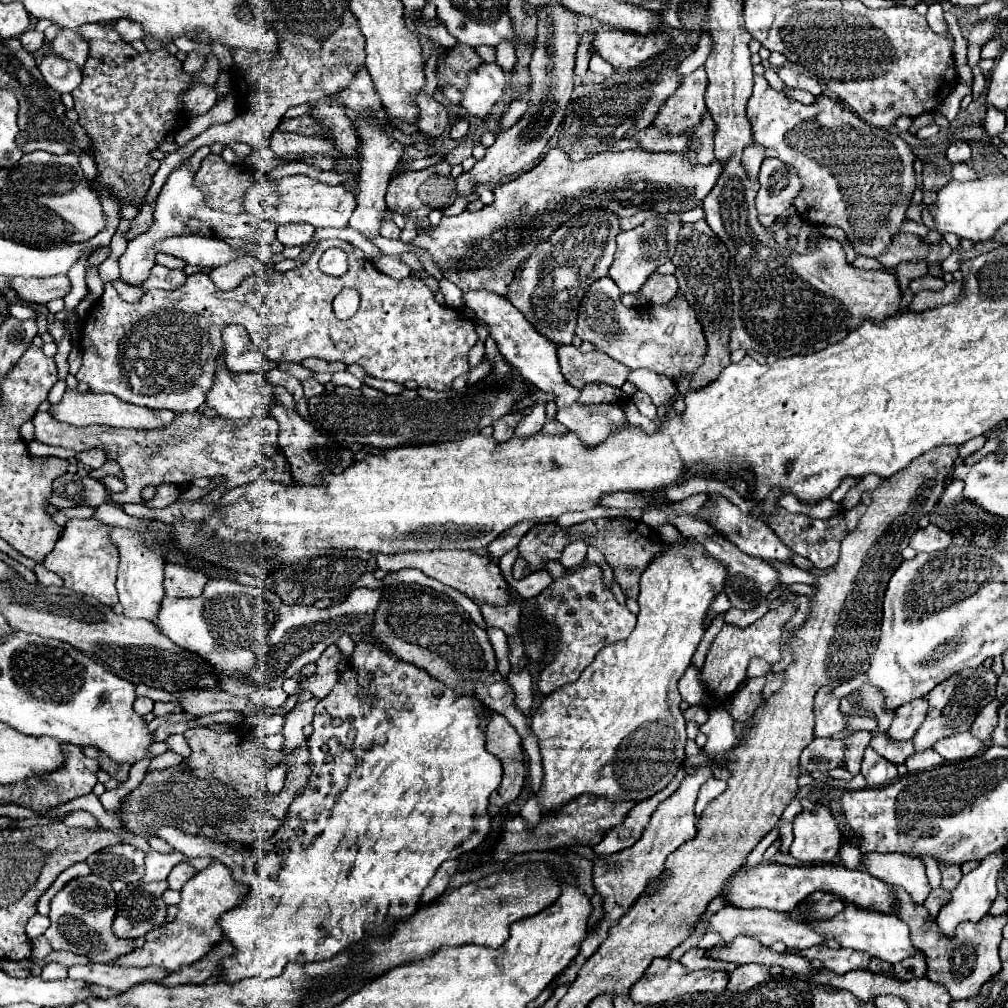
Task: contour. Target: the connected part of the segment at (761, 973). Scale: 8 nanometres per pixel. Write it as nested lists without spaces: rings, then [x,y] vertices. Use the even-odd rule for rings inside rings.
[[[740,965],[734,971],[730,971],[730,991],[746,991],[754,985],[760,985],[770,977],[770,967],[766,965]]]

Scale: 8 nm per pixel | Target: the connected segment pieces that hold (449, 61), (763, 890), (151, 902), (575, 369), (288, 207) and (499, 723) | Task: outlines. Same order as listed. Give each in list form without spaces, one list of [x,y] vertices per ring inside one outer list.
[[[454,45],[452,49],[446,49],[446,55],[436,65],[436,77],[438,87],[454,85],[458,91],[466,89],[466,81],[470,71],[474,71],[478,65],[482,65],[482,57],[468,45]]]
[[[756,865],[752,869],[740,867],[732,877],[728,887],[722,891],[724,899],[742,909],[756,909],[756,907],[766,907],[772,911],[784,911],[794,909],[804,897],[816,893],[816,891],[826,891],[838,895],[846,905],[858,905],[860,909],[874,909],[878,913],[898,913],[898,899],[894,897],[894,889],[886,885],[884,881],[872,877],[866,871],[856,871],[856,869],[846,869],[842,865],[802,865],[802,867],[788,867],[788,865]]]
[[[158,881],[158,883],[130,883],[124,891],[118,893],[116,897],[116,917],[114,917],[114,925],[112,931],[118,939],[136,939],[136,937],[144,937],[148,931],[160,927],[166,923],[166,909],[168,905],[162,901],[162,893],[168,889],[166,881]]]
[[[572,344],[558,347],[558,361],[562,365],[566,381],[580,389],[588,383],[608,383],[622,387],[630,371],[626,369],[626,365],[614,361],[602,351],[594,349],[592,352],[582,353]]]
[[[292,175],[282,179],[264,177],[254,183],[244,195],[244,209],[258,219],[270,219],[274,223],[310,223],[314,227],[346,227],[352,211],[356,209],[354,193],[346,191],[342,185],[324,185],[308,175]]]
[[[486,711],[482,719],[486,721],[482,727],[486,733],[486,749],[498,755],[504,769],[500,787],[490,795],[490,805],[502,807],[514,801],[524,785],[524,749],[516,729],[500,713]]]

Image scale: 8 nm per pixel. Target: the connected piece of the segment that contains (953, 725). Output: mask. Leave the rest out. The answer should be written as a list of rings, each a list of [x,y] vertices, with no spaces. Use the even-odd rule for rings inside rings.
[[[980,665],[978,669],[964,669],[962,673],[956,673],[954,677],[942,681],[942,685],[938,685],[934,693],[930,693],[928,715],[912,739],[916,751],[930,749],[940,737],[948,737],[954,731],[968,731],[978,711],[996,697],[996,681],[996,673],[984,665]]]

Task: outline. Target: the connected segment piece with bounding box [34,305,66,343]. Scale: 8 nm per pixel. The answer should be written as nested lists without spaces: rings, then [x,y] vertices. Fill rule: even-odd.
[[[34,305],[34,309],[40,309],[40,311],[46,315],[48,325],[50,325],[50,335],[54,337],[54,343],[60,343],[60,341],[64,339],[64,331],[66,331],[66,327],[64,327],[60,321],[54,321],[54,315],[48,313],[46,307],[38,307],[38,305]]]

